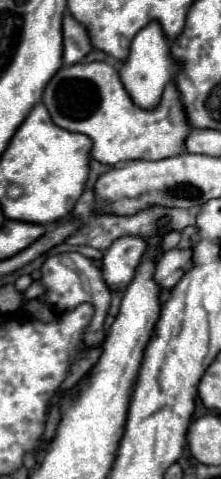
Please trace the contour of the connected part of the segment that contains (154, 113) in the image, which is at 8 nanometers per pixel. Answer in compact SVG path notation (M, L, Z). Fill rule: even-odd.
M107 61L75 63L61 67L43 91L41 103L47 107L51 121L73 133L83 133L93 141L91 159L117 165L131 159L165 159L183 151L183 141L189 133L189 125L183 113L183 103L175 89L175 83L167 83L161 101L155 109L143 109L133 103L127 93L119 71Z

